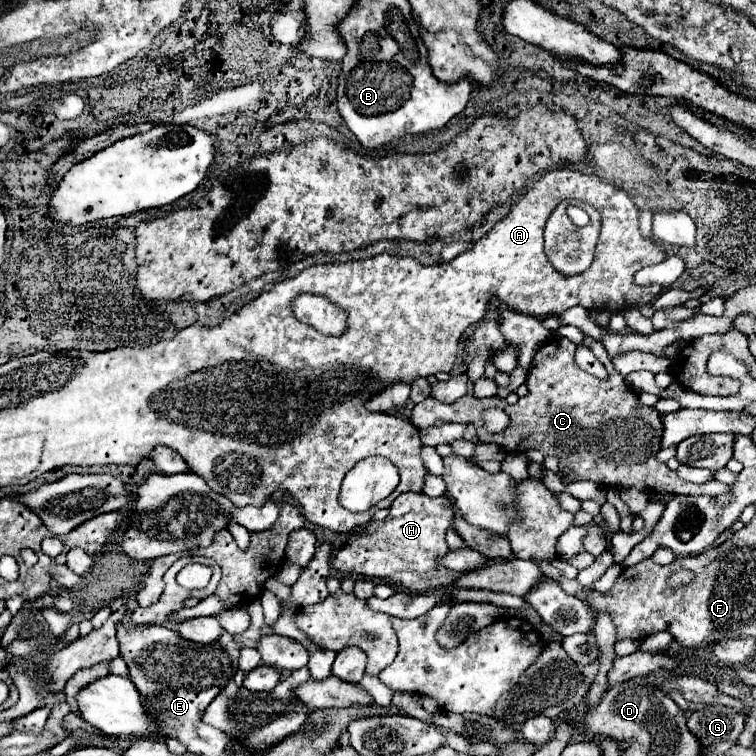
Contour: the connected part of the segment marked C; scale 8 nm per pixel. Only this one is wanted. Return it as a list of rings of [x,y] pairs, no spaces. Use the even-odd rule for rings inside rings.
[[[584,336],[582,346],[590,348],[594,352],[594,356],[604,364],[606,372],[610,372],[610,376],[606,380],[600,380],[600,378],[594,378],[588,372],[582,372],[574,362],[574,352],[576,352],[578,346],[574,342],[570,342],[568,338],[558,338],[554,342],[546,342],[536,352],[526,379],[529,393],[524,398],[520,398],[514,406],[508,406],[506,402],[500,402],[498,398],[476,400],[474,396],[464,396],[454,404],[442,404],[442,402],[434,400],[434,398],[426,398],[424,402],[420,402],[420,404],[416,404],[412,408],[410,422],[420,430],[424,430],[428,426],[434,426],[436,420],[462,422],[462,424],[474,422],[476,428],[478,428],[478,438],[482,442],[496,442],[496,444],[504,446],[510,452],[516,452],[516,450],[526,452],[530,448],[538,448],[538,450],[542,450],[544,456],[556,454],[560,458],[560,466],[572,468],[572,474],[568,476],[570,480],[592,480],[592,482],[598,482],[598,484],[608,484],[608,486],[618,486],[618,488],[636,486],[638,490],[646,490],[646,486],[648,486],[648,492],[668,492],[668,494],[682,494],[682,496],[702,496],[702,494],[718,496],[718,494],[724,494],[728,490],[728,486],[722,484],[722,482],[712,480],[712,482],[706,482],[706,484],[692,484],[692,482],[680,480],[676,472],[672,472],[666,464],[658,462],[656,454],[660,450],[660,436],[662,436],[660,414],[656,412],[656,408],[640,406],[636,394],[626,386],[624,378],[614,370],[614,366],[612,366],[612,362],[610,362],[610,358],[608,358],[602,344],[598,344],[590,336]],[[488,408],[502,408],[510,416],[510,426],[506,430],[498,432],[498,434],[490,434],[488,430],[484,430],[482,412],[488,410]],[[618,424],[626,424],[626,426],[622,426],[620,430],[610,430],[612,426],[616,428]]]

